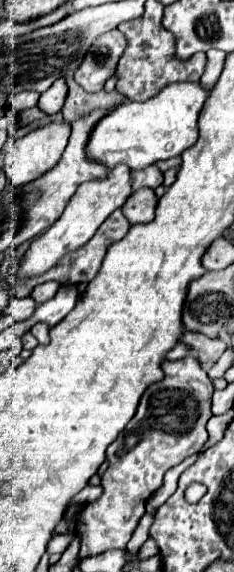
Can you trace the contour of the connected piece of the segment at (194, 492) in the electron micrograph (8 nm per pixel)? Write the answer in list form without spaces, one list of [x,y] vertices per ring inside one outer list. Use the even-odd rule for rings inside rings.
[[[200,483],[191,484],[185,491],[186,499],[189,502],[198,502],[206,493],[207,489]]]

